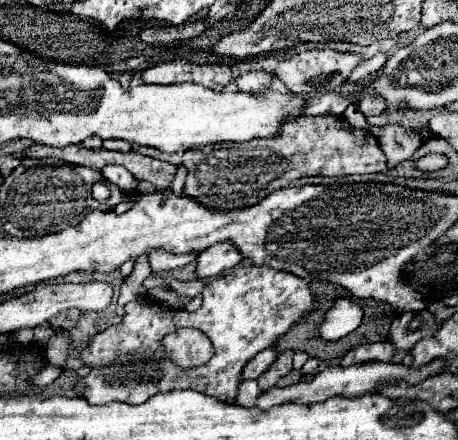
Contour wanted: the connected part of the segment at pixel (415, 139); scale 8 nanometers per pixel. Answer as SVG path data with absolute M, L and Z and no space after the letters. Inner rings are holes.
M385 125L377 141L381 143L383 153L387 155L389 165L393 167L407 161L421 145L421 139L417 133L411 137L411 133L405 133L405 129L399 125Z

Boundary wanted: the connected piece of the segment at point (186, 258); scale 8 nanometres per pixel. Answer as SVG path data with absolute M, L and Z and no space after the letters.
M151 251L149 253L149 265L151 265L153 273L185 267L187 263L193 263L195 259L197 259L195 253L189 253L189 255L169 255L167 251Z

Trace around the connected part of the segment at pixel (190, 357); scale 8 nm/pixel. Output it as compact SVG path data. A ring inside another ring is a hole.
M179 329L161 341L163 357L181 369L205 365L211 359L211 339L197 329Z

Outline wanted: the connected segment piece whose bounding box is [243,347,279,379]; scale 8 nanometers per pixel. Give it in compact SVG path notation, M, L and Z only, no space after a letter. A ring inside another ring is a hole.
M273 347L261 351L257 357L253 357L253 359L245 365L245 369L243 369L243 379L259 379L259 377L271 367L271 363L277 359L277 355L279 355L279 351L273 349Z

